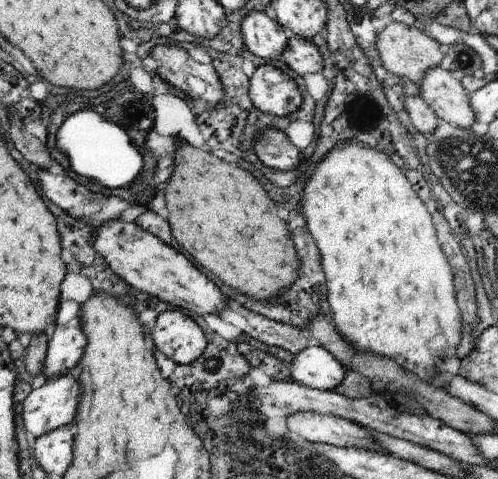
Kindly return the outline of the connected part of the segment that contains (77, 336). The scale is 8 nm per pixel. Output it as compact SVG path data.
M61 302L59 318L55 320L55 332L47 340L47 354L41 370L41 382L51 378L61 378L67 374L81 358L85 336L79 330L79 310L77 302Z

